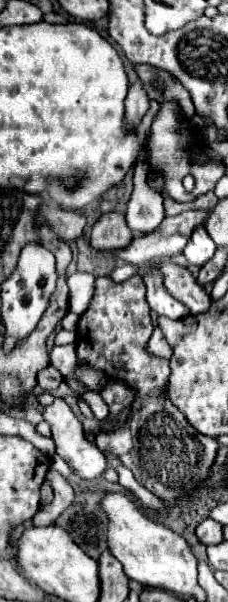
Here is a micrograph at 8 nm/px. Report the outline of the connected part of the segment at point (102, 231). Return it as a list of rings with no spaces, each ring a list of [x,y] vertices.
[[[106,212],[94,224],[90,234],[90,244],[102,254],[116,254],[132,242],[132,232],[126,226],[122,212]]]

